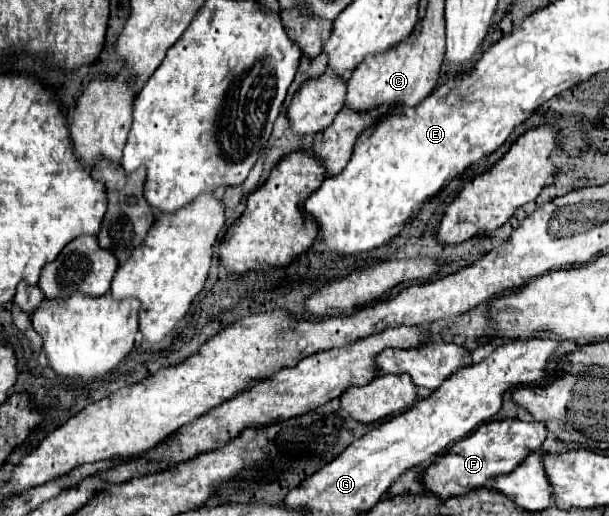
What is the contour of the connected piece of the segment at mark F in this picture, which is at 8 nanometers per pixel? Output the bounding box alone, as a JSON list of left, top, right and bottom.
[425,418,547,498]

